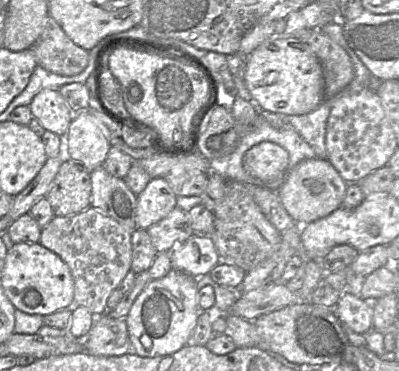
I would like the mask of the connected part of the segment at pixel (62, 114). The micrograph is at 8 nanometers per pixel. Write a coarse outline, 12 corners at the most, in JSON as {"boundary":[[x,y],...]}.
{"boundary":[[58,89],[29,107],[46,131],[65,138],[74,113]]}

